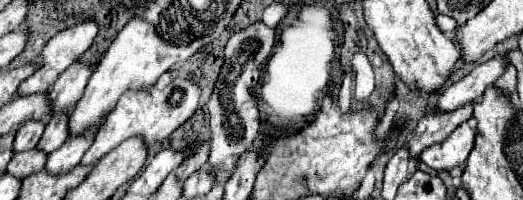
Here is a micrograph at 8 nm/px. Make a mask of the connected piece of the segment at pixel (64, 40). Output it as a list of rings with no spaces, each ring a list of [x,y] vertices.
[[[82,21],[56,33],[42,51],[42,65],[26,81],[22,81],[18,95],[50,91],[58,75],[66,67],[70,67],[74,59],[80,59],[80,55],[88,51],[96,33],[98,33],[98,23],[94,21]]]

